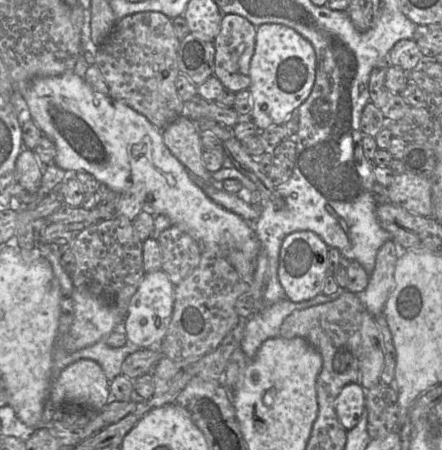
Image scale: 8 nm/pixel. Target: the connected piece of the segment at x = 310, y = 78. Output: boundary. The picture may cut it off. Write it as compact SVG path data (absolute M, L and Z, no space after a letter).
M275 23L257 27L254 54L250 62L253 109L251 119L260 130L285 124L291 113L309 97L316 75L312 44L294 29Z

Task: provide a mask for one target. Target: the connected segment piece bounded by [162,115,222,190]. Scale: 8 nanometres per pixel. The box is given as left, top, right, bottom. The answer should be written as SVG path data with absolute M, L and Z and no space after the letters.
M184 115L179 116L163 131L164 143L172 155L193 178L210 182L222 190L222 182L213 179L203 161L201 132L197 125Z

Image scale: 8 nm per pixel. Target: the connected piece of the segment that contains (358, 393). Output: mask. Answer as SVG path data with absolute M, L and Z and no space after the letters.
M350 383L342 388L336 398L336 414L347 431L359 422L365 409L365 396L366 390L360 383Z

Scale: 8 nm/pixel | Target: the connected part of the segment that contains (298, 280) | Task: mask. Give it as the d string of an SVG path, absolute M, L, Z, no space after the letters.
M308 230L293 232L284 239L280 249L278 276L288 299L303 302L323 292L329 267L329 249L317 234Z

